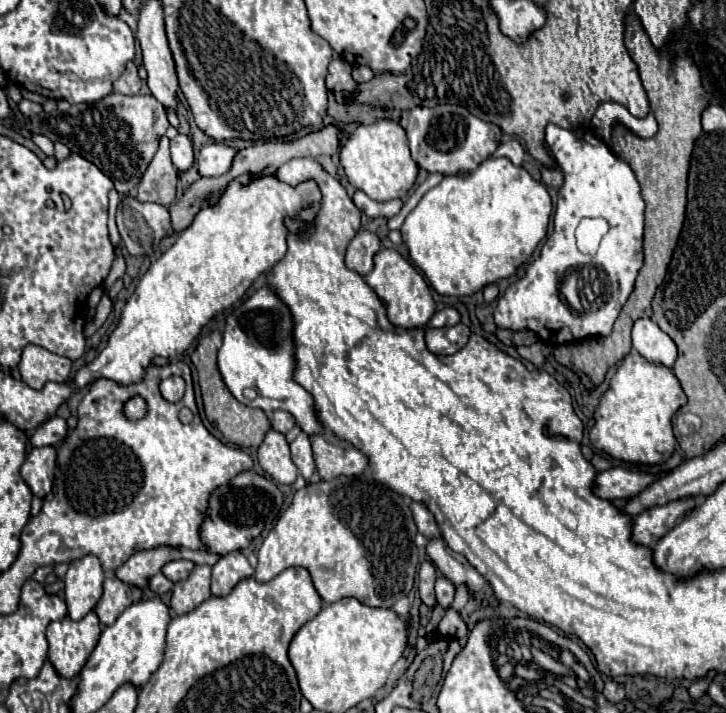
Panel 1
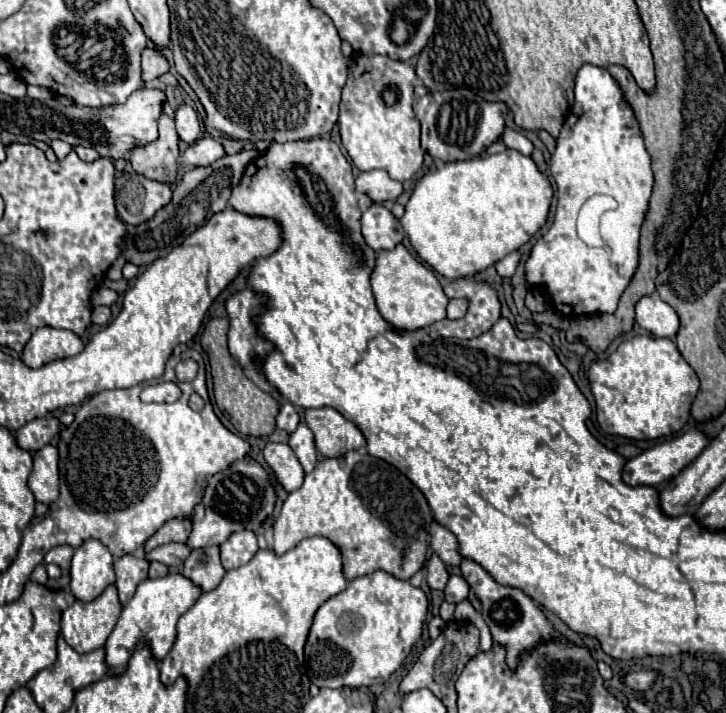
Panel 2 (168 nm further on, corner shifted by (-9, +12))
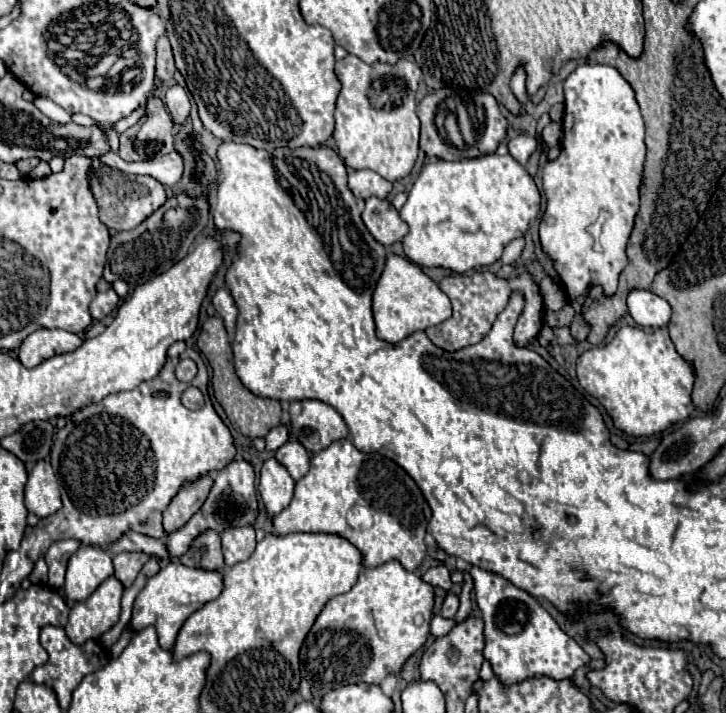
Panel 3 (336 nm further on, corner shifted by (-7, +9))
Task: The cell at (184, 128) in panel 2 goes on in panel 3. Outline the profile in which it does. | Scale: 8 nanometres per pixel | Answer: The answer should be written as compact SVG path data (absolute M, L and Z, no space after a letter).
M171 85L165 95L165 105L173 117L173 121L183 123L189 117L189 97L181 85Z

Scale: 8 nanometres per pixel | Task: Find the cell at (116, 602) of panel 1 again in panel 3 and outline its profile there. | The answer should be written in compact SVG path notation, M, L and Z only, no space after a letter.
M125 551L119 555L113 555L113 565L115 565L115 577L129 587L129 583L133 583L133 579L137 577L137 573L141 571L141 567L149 561L151 555L147 553L139 553L139 551Z

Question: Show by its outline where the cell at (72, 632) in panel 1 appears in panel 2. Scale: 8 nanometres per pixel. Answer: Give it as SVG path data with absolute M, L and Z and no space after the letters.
M111 586L99 598L95 598L93 602L79 602L77 600L67 610L63 610L63 614L61 614L61 634L63 634L65 642L79 654L99 650L99 648L105 646L105 640L109 638L119 614L121 614L121 604L119 604L115 586Z

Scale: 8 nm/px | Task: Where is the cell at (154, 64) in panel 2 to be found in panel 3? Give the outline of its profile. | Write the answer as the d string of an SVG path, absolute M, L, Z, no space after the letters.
M163 35L157 41L157 77L161 81L169 81L169 79L173 79L175 71L177 71L177 67L173 61L173 51L171 51L169 39Z

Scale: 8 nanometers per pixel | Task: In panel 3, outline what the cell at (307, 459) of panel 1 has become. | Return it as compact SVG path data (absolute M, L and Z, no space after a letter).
M287 441L283 447L279 447L275 459L289 471L295 481L309 471L309 453L297 441Z

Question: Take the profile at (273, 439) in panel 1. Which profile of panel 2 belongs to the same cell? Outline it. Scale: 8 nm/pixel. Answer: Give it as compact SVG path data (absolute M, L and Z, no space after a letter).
M267 442L263 456L287 492L293 492L303 484L305 472L301 468L293 448L287 442Z

